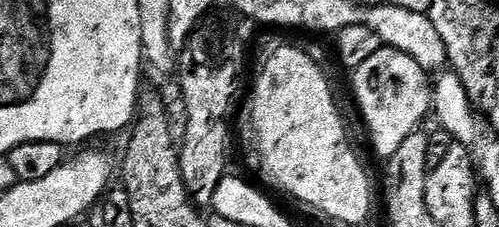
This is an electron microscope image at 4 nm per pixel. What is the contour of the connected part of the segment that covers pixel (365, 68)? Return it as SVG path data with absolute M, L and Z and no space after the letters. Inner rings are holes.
M380 47L375 50L370 56L365 58L363 62L359 66L354 69L354 75L356 78L353 79L352 85L356 88L356 101L360 104L360 113L364 116L364 121L368 124L368 133L372 136L372 145L376 148L376 153L381 159L387 159L393 157L393 155L398 151L398 147L402 147L402 143L406 139L406 135L410 135L411 133L417 132L421 128L420 125L424 121L424 116L429 116L430 110L433 108L434 105L434 89L433 86L430 84L430 77L426 70L414 60L413 57L410 55L406 55L402 51L398 51L397 49L390 49L387 47Z

